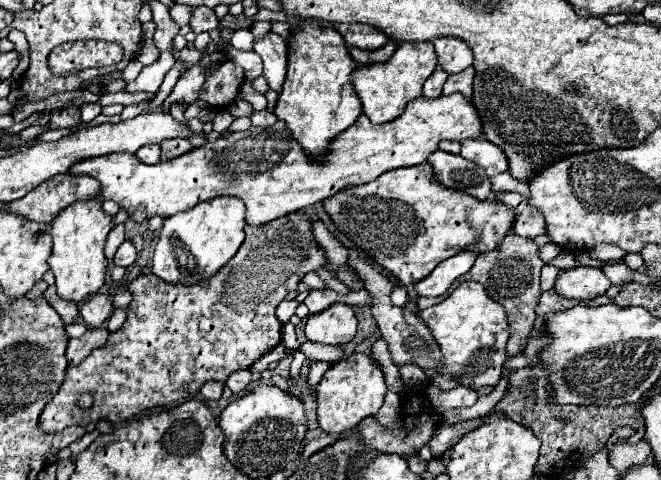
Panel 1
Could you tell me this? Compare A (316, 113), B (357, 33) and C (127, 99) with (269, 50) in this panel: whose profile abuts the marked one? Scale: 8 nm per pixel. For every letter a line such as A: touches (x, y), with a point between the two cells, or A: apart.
A: touches (286, 65)
B: apart
C: apart

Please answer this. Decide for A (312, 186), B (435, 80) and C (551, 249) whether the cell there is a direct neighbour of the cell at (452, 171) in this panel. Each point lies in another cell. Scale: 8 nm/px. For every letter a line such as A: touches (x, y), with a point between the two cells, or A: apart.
A: touches (430, 153)
B: apart
C: apart

